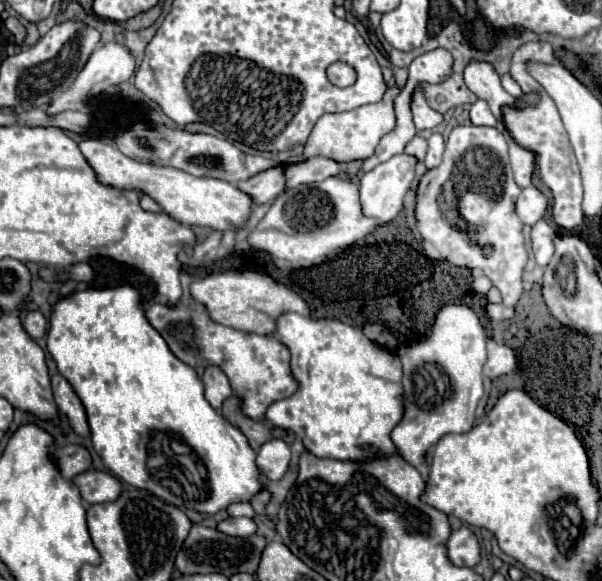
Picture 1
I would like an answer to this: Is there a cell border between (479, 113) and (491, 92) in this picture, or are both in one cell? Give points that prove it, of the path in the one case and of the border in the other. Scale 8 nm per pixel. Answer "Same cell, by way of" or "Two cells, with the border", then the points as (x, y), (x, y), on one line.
Two cells, with the border (477, 99), (486, 100), (486, 102), (488, 102), (489, 104), (490, 110), (493, 112), (493, 115), (501, 121)

